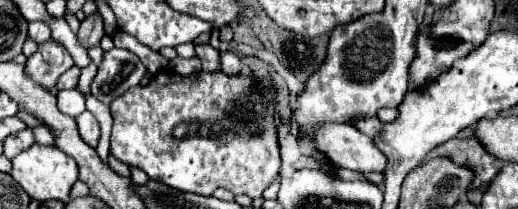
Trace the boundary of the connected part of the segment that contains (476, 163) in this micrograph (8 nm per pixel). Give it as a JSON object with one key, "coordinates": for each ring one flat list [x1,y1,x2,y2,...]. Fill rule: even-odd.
{"coordinates":[[477,136,451,138,443,146,433,148,425,160,435,158,435,156,447,156,459,164,475,168,475,180,473,180,475,188,487,186,499,172,497,158,487,152,487,148,483,146,483,142]]}

